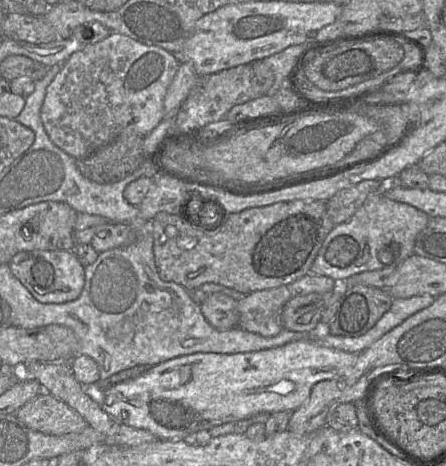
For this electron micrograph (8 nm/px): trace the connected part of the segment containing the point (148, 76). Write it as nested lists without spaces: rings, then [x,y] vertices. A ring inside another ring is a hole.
[[[111,32],[108,37],[95,43],[87,44],[81,51],[70,55],[64,62],[62,69],[46,89],[45,98],[41,107],[40,117],[44,129],[51,142],[75,160],[92,154],[97,149],[109,144],[121,134],[139,134],[146,136],[163,120],[163,100],[181,61],[178,56],[158,46],[146,45],[120,33]]]

